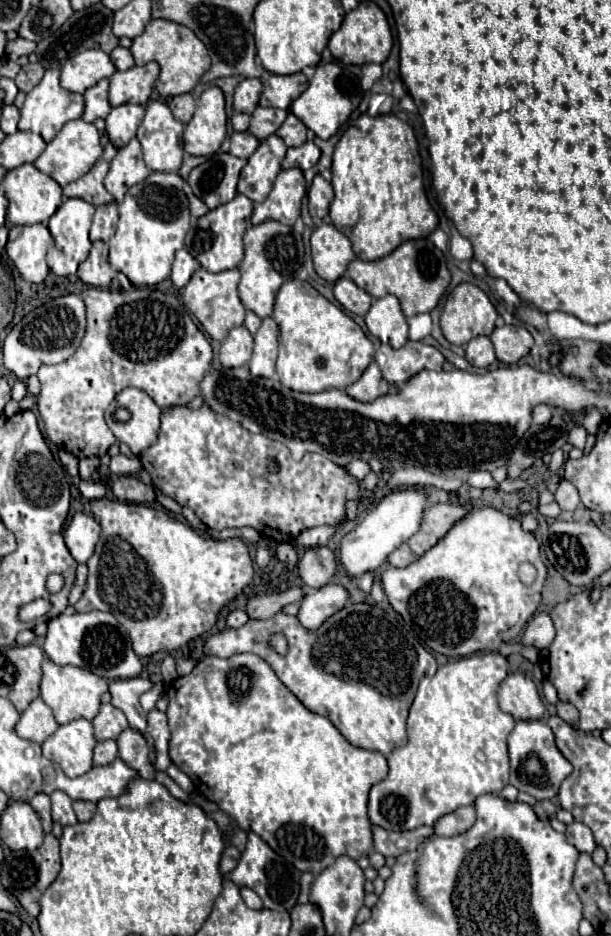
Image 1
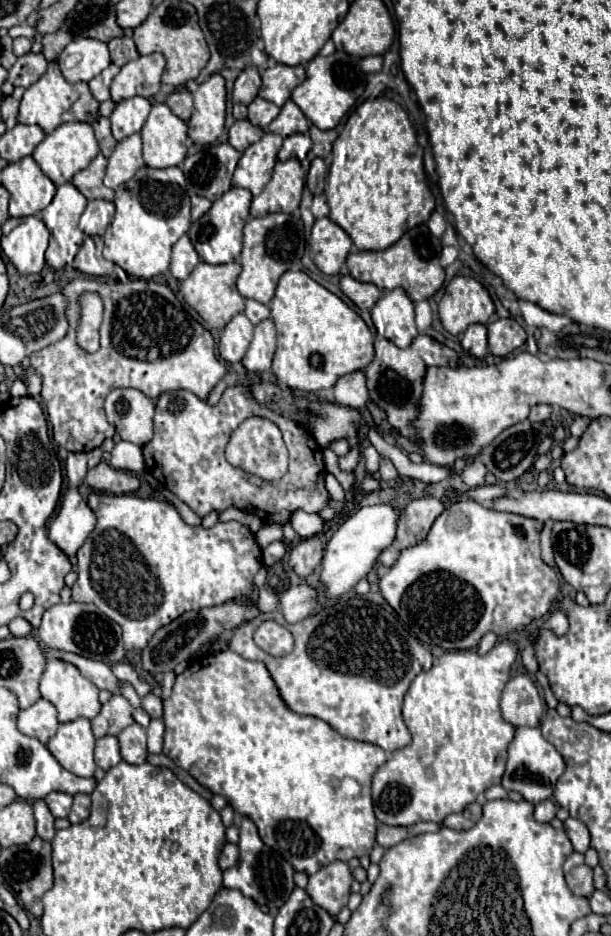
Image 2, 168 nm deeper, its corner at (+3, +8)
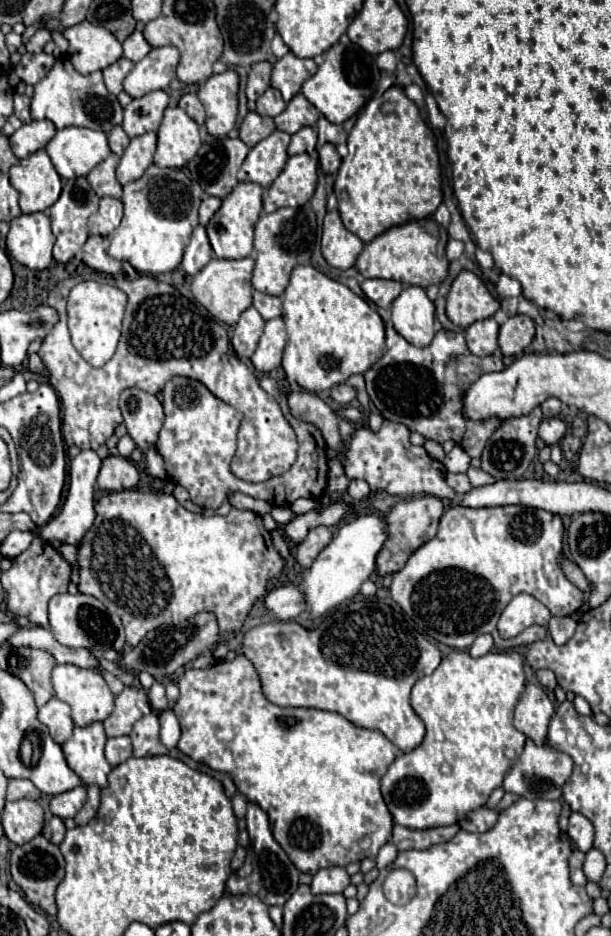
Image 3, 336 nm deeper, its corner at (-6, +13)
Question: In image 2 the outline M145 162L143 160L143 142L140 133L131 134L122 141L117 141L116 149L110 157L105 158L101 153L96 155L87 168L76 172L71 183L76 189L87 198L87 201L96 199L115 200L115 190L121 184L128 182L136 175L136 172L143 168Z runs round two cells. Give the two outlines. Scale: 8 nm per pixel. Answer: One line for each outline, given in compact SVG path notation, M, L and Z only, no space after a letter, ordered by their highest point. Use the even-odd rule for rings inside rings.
M140 133L131 134L122 141L117 141L116 149L108 157L103 184L117 190L143 168L143 142Z
M99 153L90 161L87 168L74 174L71 183L87 198L87 201L115 200L115 191L103 184L107 162L108 159Z

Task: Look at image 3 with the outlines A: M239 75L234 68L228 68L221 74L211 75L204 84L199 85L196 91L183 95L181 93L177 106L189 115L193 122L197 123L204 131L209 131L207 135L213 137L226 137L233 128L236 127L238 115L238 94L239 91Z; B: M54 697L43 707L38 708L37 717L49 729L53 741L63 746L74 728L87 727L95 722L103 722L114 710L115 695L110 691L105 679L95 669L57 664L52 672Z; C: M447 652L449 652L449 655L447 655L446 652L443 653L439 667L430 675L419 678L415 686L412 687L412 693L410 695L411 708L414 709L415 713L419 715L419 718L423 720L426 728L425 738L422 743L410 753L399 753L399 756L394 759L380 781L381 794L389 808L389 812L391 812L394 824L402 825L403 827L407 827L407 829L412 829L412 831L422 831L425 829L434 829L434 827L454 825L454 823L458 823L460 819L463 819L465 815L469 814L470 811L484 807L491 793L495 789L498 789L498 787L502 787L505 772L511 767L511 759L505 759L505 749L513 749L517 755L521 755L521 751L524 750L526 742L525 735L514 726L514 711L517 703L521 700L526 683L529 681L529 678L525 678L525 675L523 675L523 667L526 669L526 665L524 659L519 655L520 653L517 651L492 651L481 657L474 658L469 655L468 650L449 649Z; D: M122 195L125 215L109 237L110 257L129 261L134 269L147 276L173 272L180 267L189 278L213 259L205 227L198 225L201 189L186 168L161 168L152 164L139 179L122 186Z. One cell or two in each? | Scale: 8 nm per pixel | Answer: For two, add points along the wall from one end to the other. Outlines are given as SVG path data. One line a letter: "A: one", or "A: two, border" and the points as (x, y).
A: two, border (196, 91), (198, 100), (205, 111), (203, 127)
B: two, border (54, 697), (56, 696), (62, 700), (70, 708), (70, 717), (76, 725)
C: one
D: two, border (197, 224), (184, 247), (179, 266)

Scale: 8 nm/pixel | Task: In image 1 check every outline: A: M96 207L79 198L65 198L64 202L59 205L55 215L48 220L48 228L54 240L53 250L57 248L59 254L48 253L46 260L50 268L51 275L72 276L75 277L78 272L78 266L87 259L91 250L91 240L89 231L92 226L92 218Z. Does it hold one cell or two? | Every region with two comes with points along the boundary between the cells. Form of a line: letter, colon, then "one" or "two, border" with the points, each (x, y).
A: one

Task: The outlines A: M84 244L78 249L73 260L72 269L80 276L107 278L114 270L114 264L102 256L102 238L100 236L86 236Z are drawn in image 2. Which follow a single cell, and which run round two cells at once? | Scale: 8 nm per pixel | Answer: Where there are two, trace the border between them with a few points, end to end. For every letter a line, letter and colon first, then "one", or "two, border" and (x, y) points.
A: one

